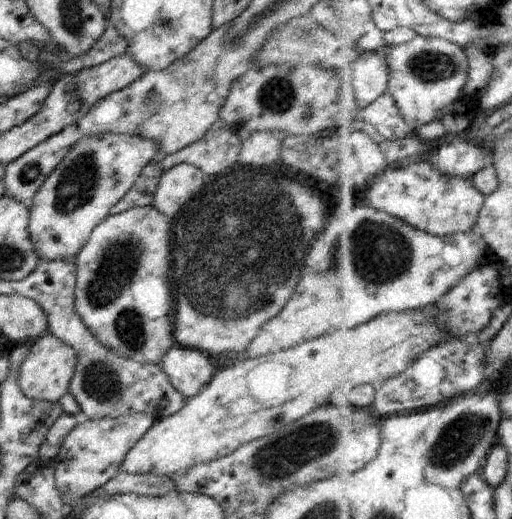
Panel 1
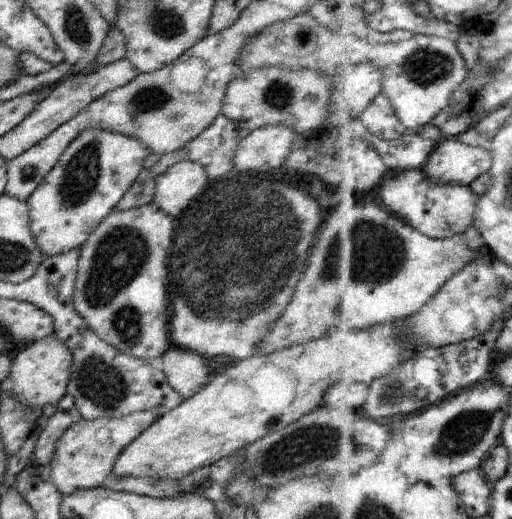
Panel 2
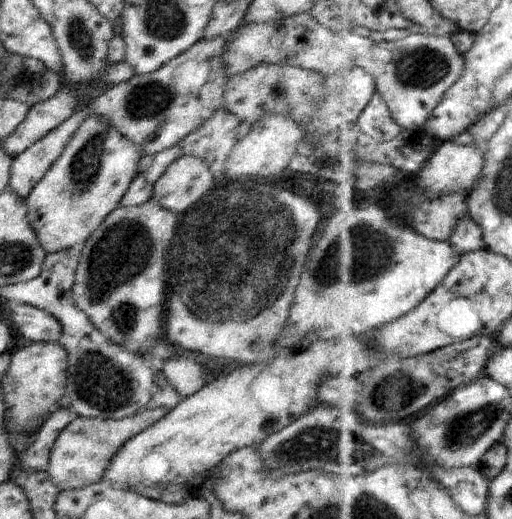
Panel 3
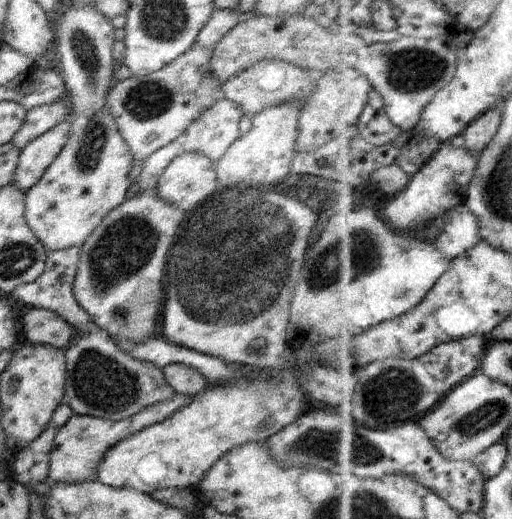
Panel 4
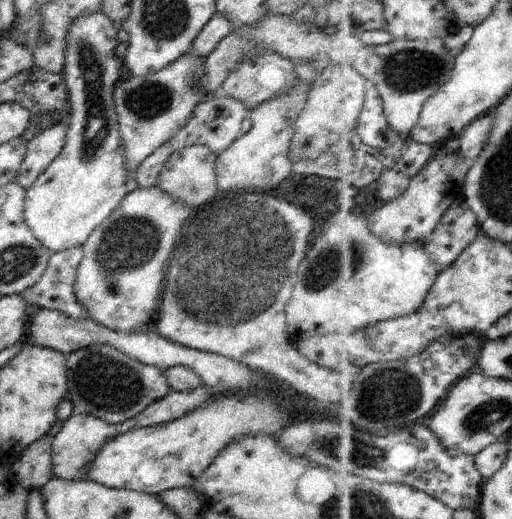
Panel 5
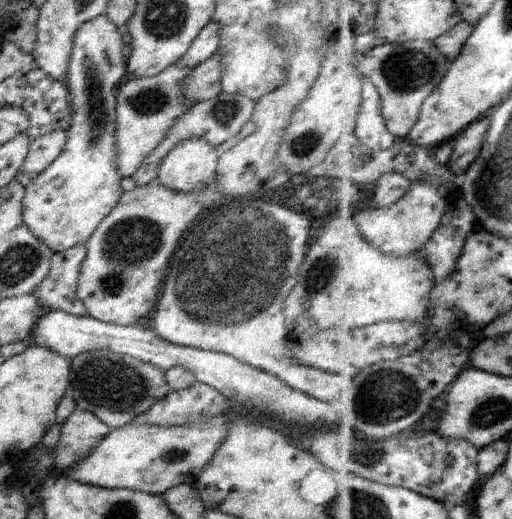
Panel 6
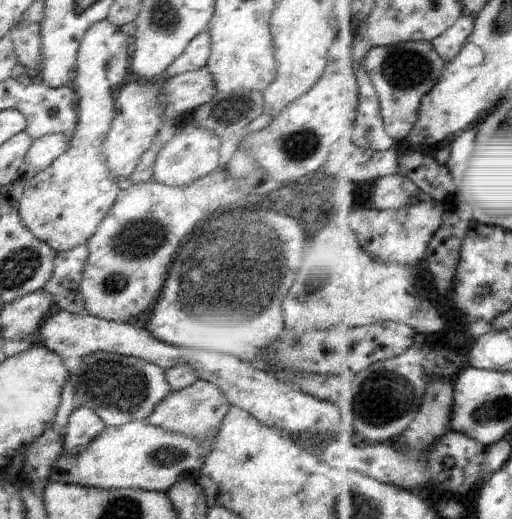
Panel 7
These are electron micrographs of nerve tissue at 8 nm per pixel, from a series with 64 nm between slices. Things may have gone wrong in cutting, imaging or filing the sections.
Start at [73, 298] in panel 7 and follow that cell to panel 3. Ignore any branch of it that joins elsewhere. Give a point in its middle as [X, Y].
[102, 382]

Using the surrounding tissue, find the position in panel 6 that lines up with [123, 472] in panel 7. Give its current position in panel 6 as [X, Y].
[123, 472]

